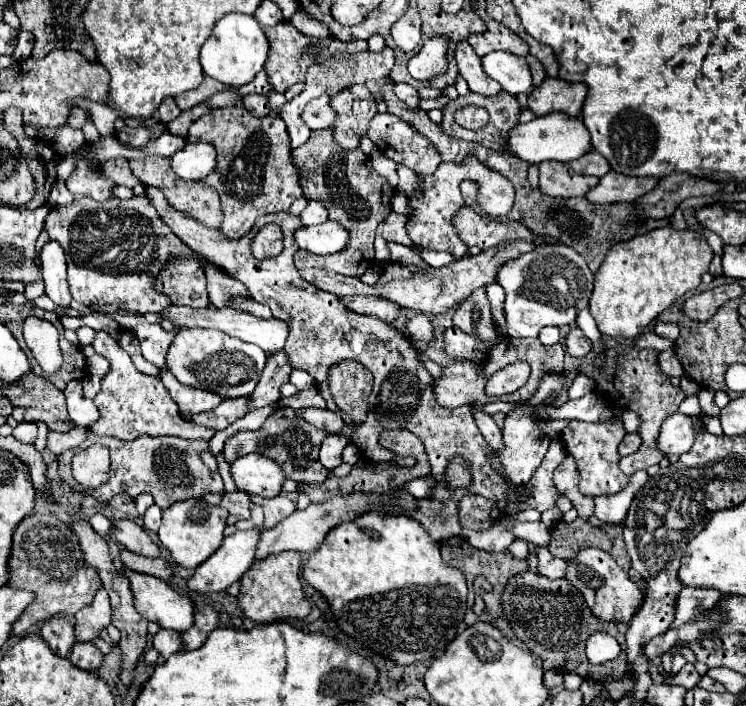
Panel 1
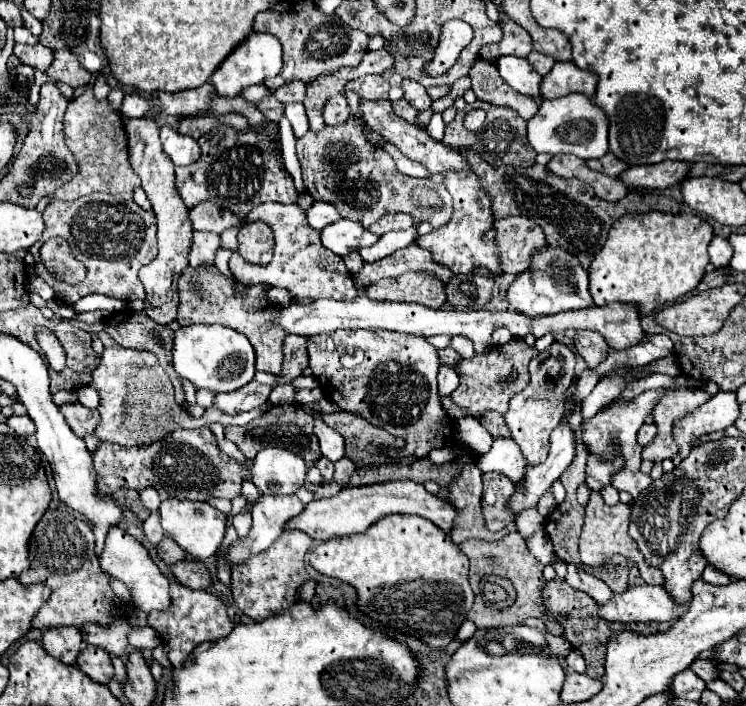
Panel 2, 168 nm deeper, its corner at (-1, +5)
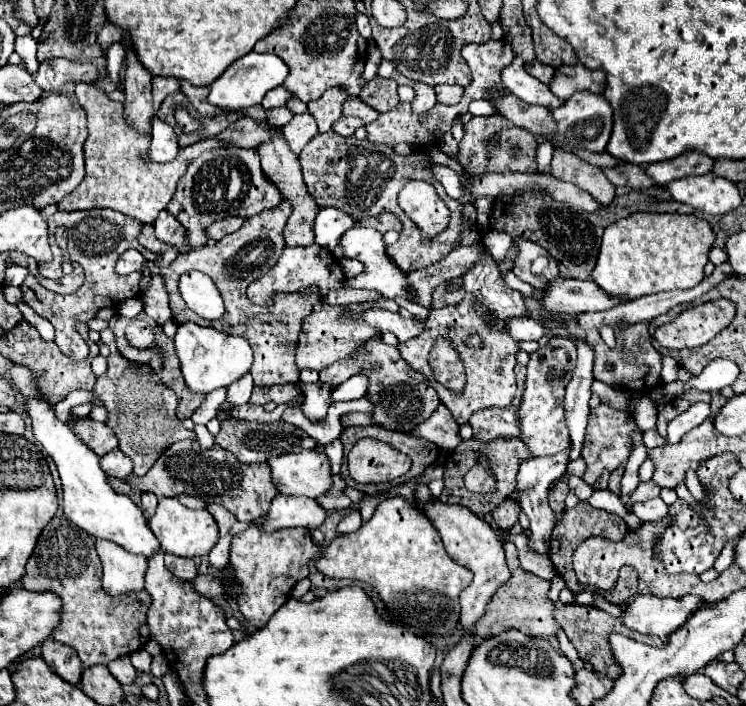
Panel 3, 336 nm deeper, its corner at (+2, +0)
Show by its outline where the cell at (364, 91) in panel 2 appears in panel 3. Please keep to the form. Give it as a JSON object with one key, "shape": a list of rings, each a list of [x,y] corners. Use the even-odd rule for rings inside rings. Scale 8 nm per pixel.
{"shape":[[[375,75],[365,89],[361,91],[361,101],[367,103],[371,109],[385,113],[393,107],[397,107],[399,103],[399,95],[397,95],[397,83],[395,79],[383,79],[379,75]]]}

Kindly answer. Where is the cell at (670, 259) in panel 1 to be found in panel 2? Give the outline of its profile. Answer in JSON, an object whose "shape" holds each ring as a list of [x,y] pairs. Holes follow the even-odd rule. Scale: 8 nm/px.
{"shape":[[[650,212],[646,216],[626,216],[620,218],[604,244],[604,248],[594,256],[590,264],[590,294],[596,306],[606,306],[612,302],[622,304],[634,304],[640,312],[640,316],[652,314],[658,306],[678,300],[690,290],[694,290],[702,276],[706,266],[710,264],[708,256],[708,244],[712,240],[714,232],[712,226],[702,220],[696,214],[662,214],[662,212]]]}

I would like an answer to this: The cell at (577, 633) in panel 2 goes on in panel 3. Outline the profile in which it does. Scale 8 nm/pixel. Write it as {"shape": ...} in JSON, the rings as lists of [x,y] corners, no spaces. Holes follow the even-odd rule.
{"shape":[[[573,603],[573,605],[563,605],[563,607],[555,609],[555,613],[557,613],[557,617],[561,617],[561,627],[563,627],[563,631],[567,633],[569,641],[575,645],[579,657],[581,657],[585,663],[589,663],[595,671],[605,673],[605,675],[609,675],[609,677],[613,677],[613,679],[617,679],[617,677],[621,675],[621,667],[617,665],[617,661],[613,661],[613,653],[611,653],[611,649],[609,649],[609,635],[611,635],[611,633],[627,635],[627,637],[637,639],[637,641],[641,641],[641,643],[645,643],[645,645],[651,645],[651,647],[661,647],[661,645],[665,645],[665,641],[661,641],[659,637],[641,635],[641,633],[637,633],[637,631],[631,631],[631,629],[627,629],[625,625],[621,625],[621,619],[619,619],[619,617],[613,617],[613,615],[609,615],[609,613],[605,613],[605,611],[599,611],[599,609],[593,609],[593,607],[583,607],[583,605]]]}

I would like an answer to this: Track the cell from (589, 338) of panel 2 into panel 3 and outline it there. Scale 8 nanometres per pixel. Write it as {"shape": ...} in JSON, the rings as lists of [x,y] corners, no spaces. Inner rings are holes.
{"shape":[[[641,321],[637,325],[623,325],[617,327],[617,347],[609,349],[599,331],[587,331],[587,343],[595,349],[595,379],[607,383],[609,387],[617,391],[635,391],[637,395],[647,395],[651,389],[661,385],[661,355],[653,349],[651,345],[651,335],[649,335],[649,323],[651,321]]]}

